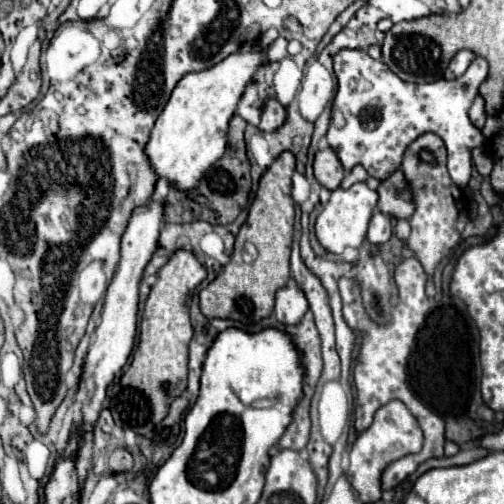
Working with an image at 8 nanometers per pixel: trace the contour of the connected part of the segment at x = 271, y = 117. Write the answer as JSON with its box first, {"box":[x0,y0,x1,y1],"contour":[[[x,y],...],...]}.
{"box":[260,99,286,131],"contour":[[[270,99],[264,109],[262,109],[262,119],[260,119],[260,131],[276,131],[284,125],[286,121],[286,109],[276,101],[276,99]]]}

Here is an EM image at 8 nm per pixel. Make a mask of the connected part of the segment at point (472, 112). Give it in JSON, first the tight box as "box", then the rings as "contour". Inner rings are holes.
{"box":[468,95,486,129],"contour":[[[480,95],[474,99],[474,103],[472,103],[472,107],[470,107],[468,114],[470,120],[476,127],[478,127],[478,129],[484,127],[486,111],[484,111],[484,99],[482,99]]]}

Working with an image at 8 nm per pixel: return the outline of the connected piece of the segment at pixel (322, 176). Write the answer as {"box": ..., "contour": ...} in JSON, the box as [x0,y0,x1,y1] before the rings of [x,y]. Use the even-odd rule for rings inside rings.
{"box":[314,147,344,191],"contour":[[[330,147],[316,153],[314,175],[316,175],[316,181],[322,187],[330,189],[330,191],[334,191],[334,189],[340,187],[340,183],[344,179],[344,169],[342,169],[340,159],[336,157],[336,153]]]}

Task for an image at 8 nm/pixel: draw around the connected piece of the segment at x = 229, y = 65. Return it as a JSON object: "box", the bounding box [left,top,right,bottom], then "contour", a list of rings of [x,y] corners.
{"box":[144,41,264,191],"contour":[[[254,41],[244,45],[238,53],[228,55],[218,65],[200,73],[188,73],[180,79],[168,105],[156,119],[156,125],[150,131],[144,147],[156,177],[164,177],[178,191],[192,191],[198,187],[202,175],[226,151],[228,123],[254,71],[262,65],[262,55],[264,49],[260,49],[258,41]]]}

